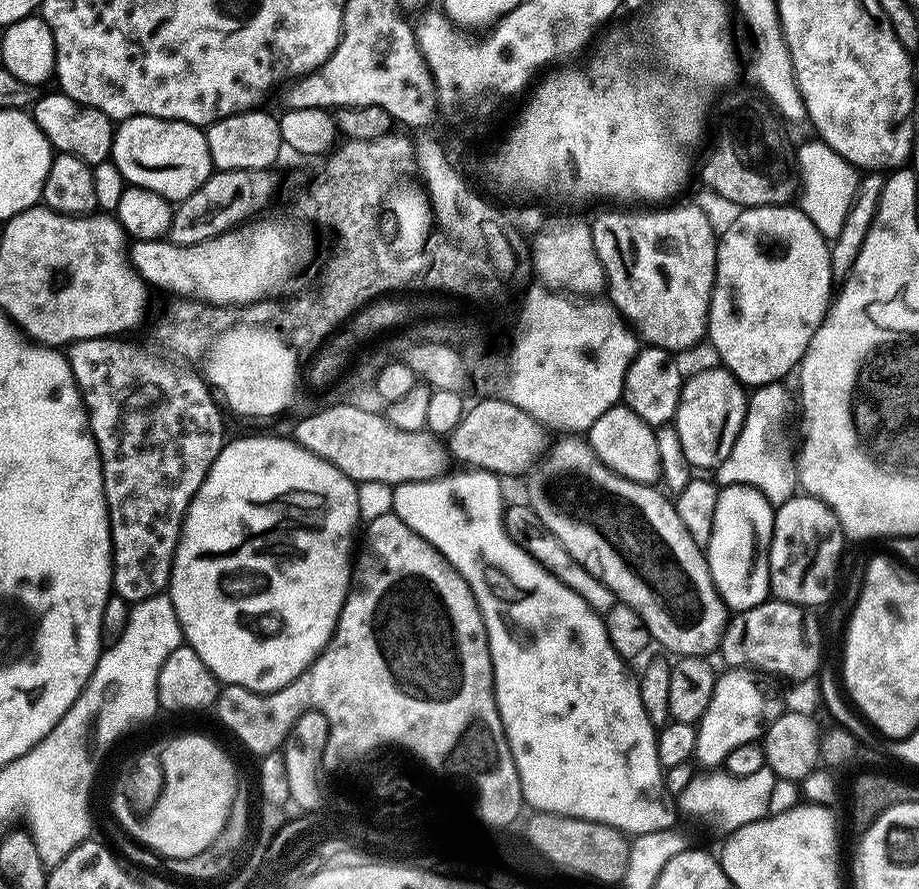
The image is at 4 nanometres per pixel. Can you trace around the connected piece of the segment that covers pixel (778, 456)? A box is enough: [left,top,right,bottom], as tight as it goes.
[714,383,797,506]

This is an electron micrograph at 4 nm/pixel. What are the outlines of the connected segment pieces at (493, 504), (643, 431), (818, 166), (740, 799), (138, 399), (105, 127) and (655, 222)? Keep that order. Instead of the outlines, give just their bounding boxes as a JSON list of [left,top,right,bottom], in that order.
[[392,470,672,837],[586,406,660,485],[794,139,860,238],[680,766,778,834],[66,336,226,606],[30,90,114,166],[590,205,718,354]]

